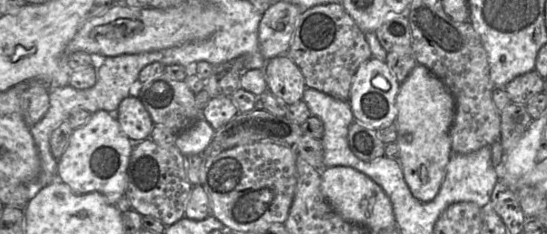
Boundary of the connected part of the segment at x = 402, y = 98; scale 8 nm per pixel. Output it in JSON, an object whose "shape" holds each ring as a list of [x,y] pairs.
{"shape":[[[417,64],[400,83],[396,106],[396,142],[404,179],[415,198],[429,202],[441,187],[452,154],[450,128],[455,116],[455,99],[438,77],[425,66]]]}

